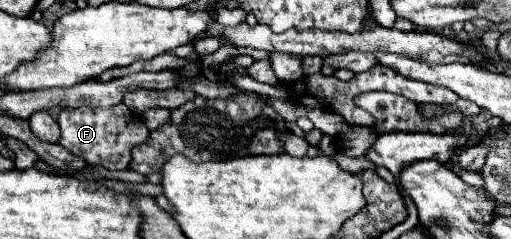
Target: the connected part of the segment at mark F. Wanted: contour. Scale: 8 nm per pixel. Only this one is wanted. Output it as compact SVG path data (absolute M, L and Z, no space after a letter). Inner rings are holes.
M116 104L110 108L84 106L74 110L62 110L58 116L58 126L62 130L60 146L68 148L76 156L82 156L90 166L102 166L106 170L126 170L132 160L132 148L146 142L150 136L144 120L132 114L124 104Z

